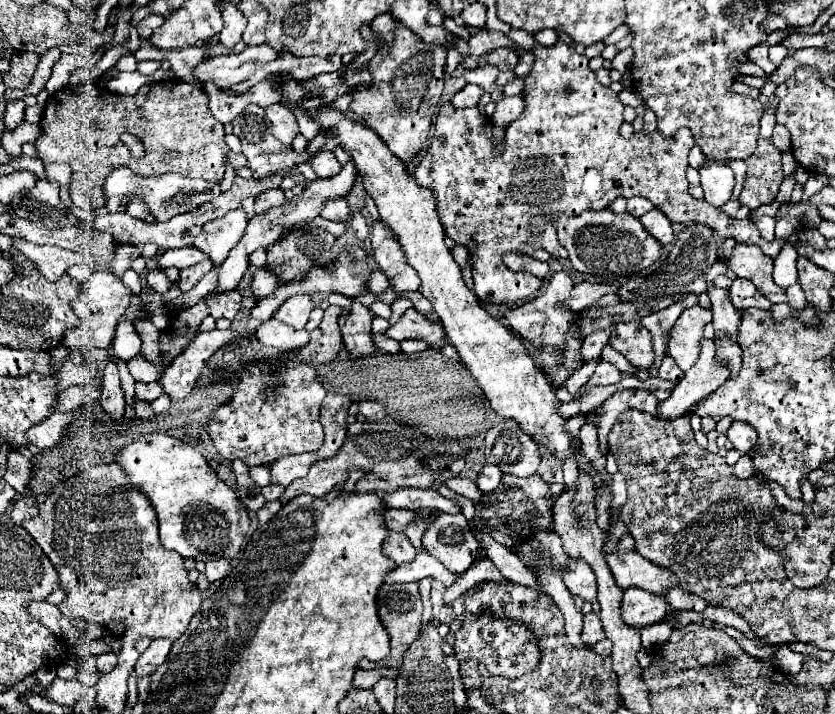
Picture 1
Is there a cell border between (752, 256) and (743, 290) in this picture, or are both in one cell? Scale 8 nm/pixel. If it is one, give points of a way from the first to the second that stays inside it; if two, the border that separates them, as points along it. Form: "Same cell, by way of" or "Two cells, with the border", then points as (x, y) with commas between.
Two cells, with the border (737, 278), (751, 281), (773, 304)

